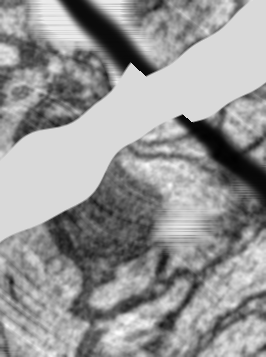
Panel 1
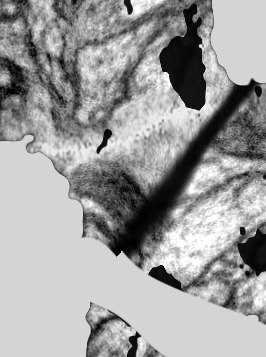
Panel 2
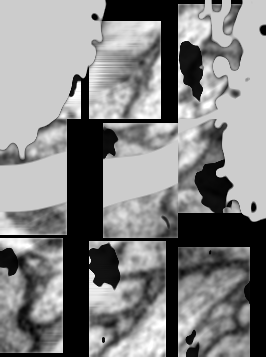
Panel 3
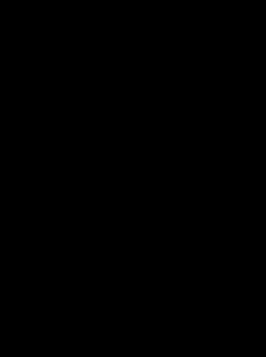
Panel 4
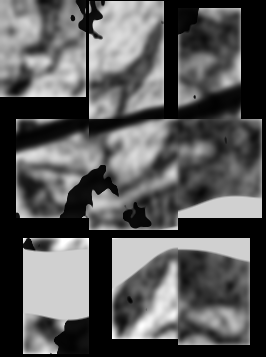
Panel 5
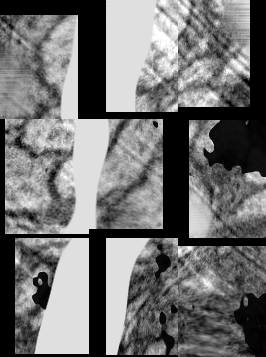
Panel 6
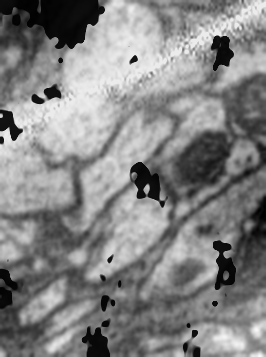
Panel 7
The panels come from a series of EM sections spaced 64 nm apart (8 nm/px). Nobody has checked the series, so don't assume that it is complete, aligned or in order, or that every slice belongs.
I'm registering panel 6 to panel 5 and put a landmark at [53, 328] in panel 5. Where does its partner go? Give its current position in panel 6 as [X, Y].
[19, 307]

